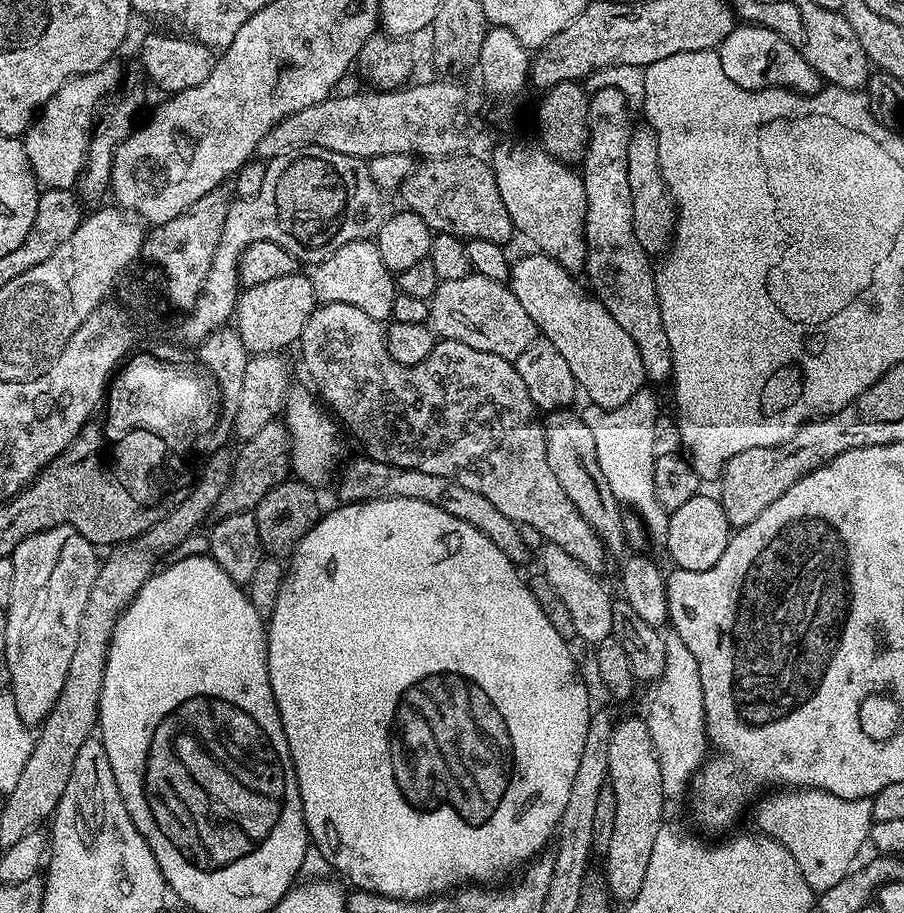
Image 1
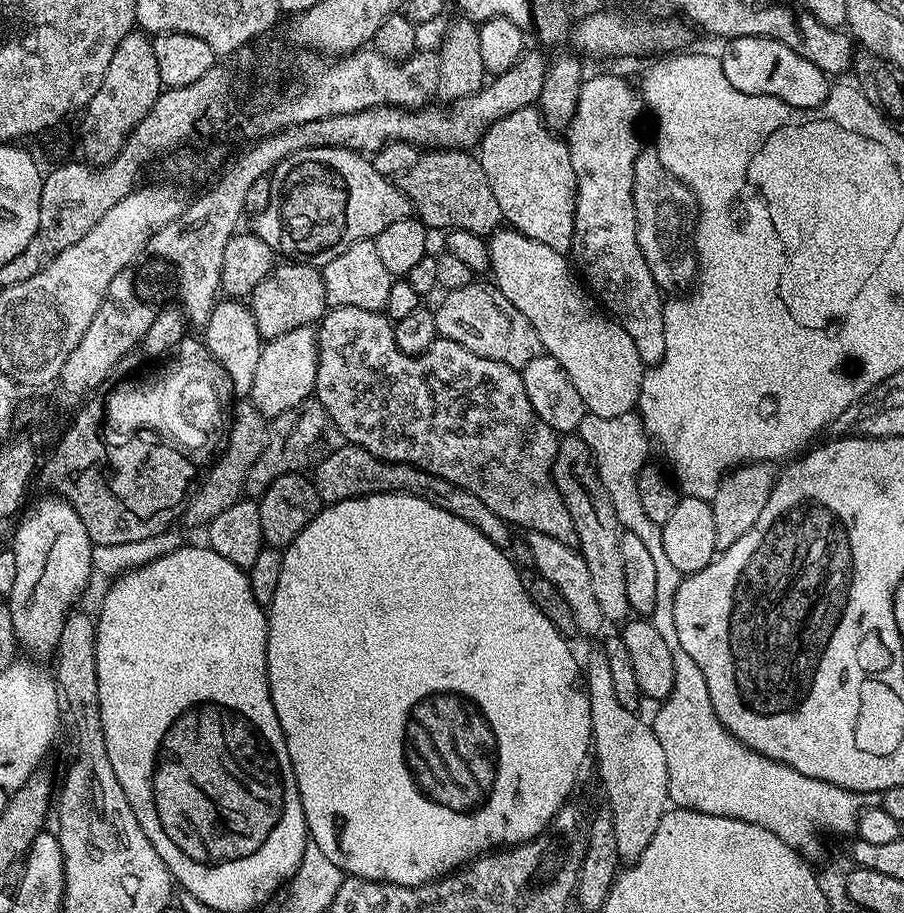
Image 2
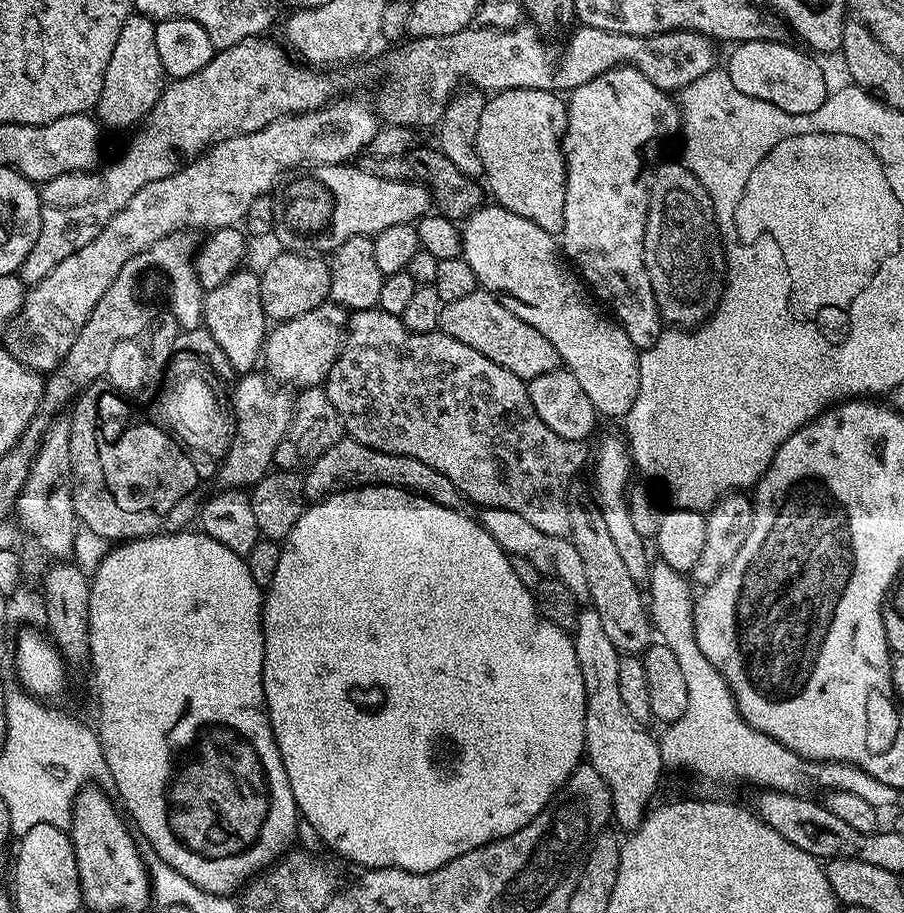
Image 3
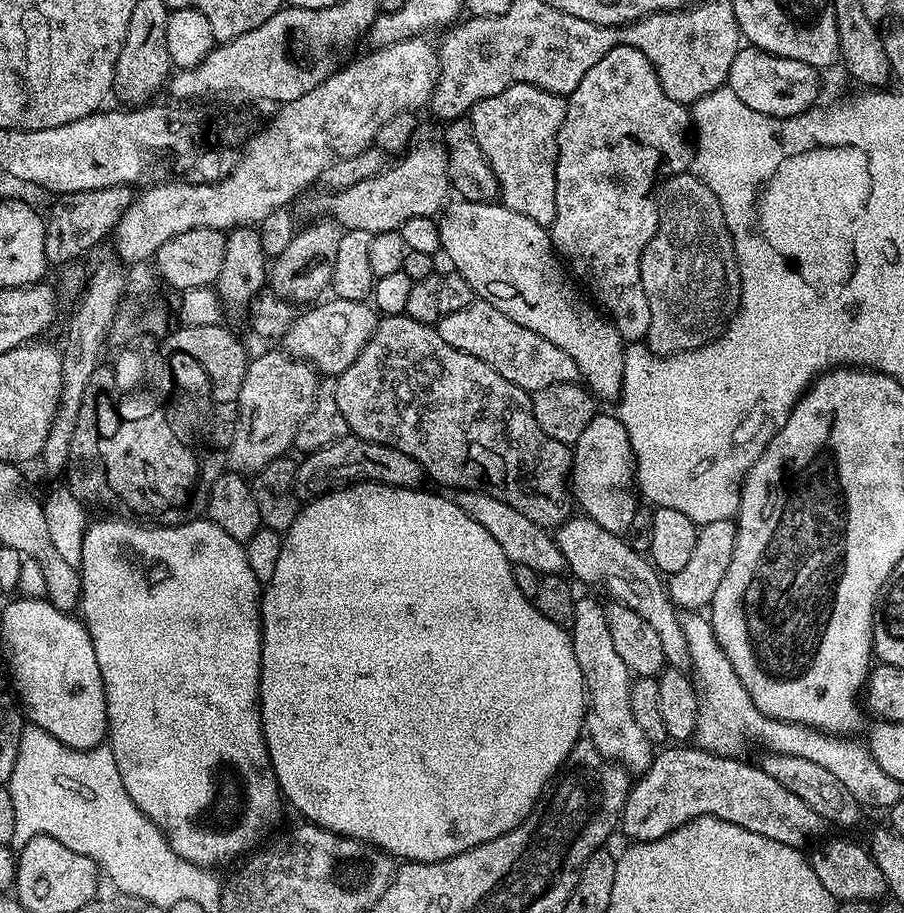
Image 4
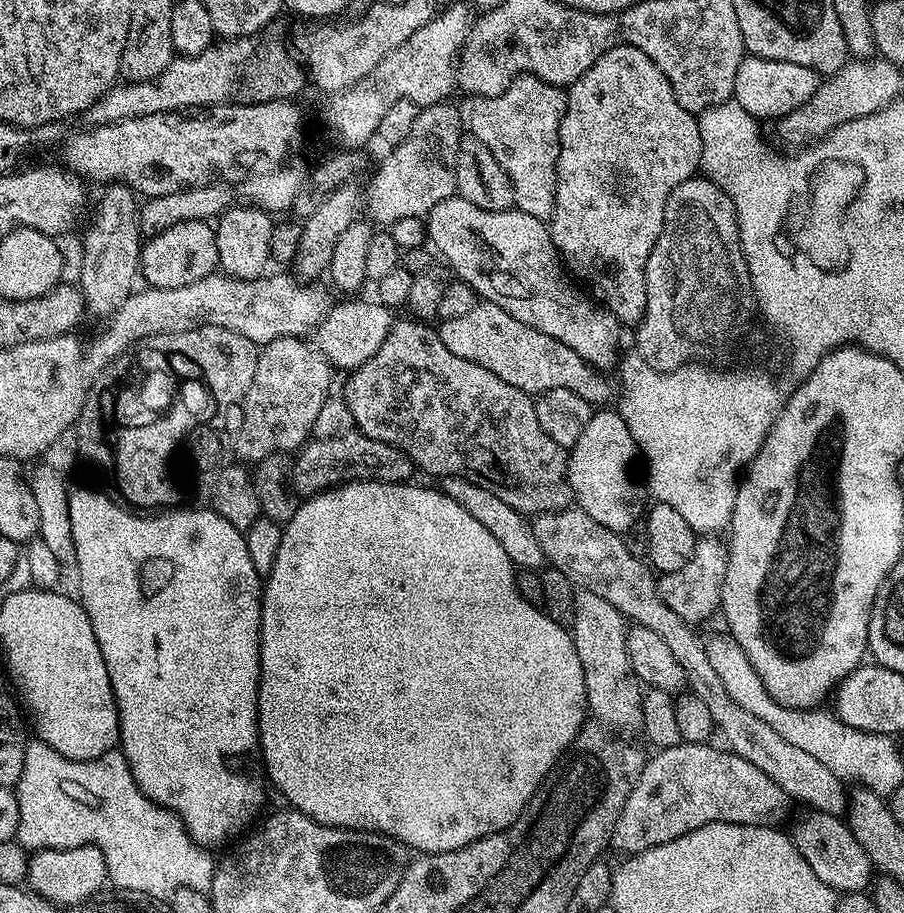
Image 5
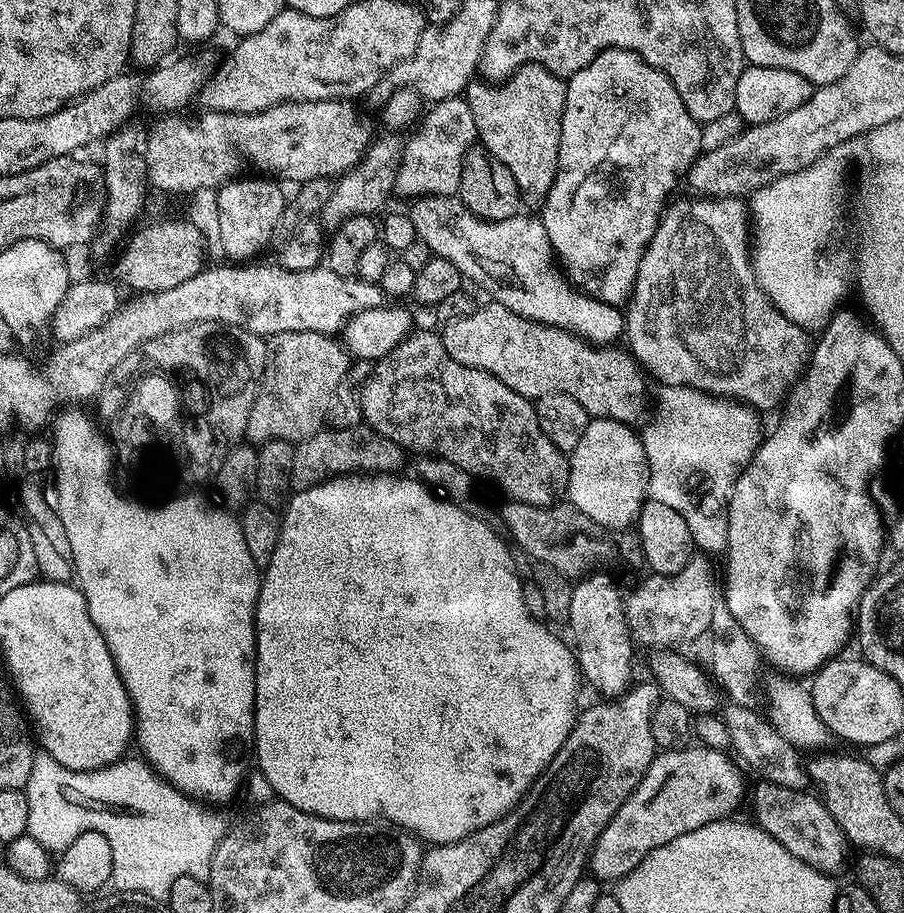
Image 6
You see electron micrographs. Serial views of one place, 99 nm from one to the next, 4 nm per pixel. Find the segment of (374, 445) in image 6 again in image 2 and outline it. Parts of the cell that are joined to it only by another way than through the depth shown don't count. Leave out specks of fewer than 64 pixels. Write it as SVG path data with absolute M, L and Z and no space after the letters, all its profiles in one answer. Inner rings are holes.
M341 443L341 448L336 448L320 465L316 468L314 483L321 501L325 505L337 504L343 500L353 500L359 496L369 496L370 494L406 494L414 498L422 498L430 502L430 506L438 506L438 510L446 510L462 522L470 522L474 530L482 530L494 546L507 549L514 539L513 529L482 498L474 498L470 490L462 490L454 482L446 482L446 478L430 474L413 464L399 464L378 458L370 454L370 450L361 448L358 444ZM513 532L513 533L512 533Z

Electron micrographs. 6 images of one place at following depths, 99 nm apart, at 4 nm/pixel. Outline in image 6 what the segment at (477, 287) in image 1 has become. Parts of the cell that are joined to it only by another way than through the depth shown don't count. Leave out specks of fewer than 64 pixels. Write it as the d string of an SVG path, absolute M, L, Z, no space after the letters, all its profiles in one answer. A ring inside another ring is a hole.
M481 303L474 310L474 314L469 314L467 318L458 318L443 325L442 339L446 354L450 354L454 362L462 362L462 366L494 374L498 382L506 382L510 390L522 394L527 400L534 402L539 396L546 394L570 394L574 402L578 402L588 411L589 417L597 420L617 420L631 426L636 424L635 420L644 412L644 399L648 396L648 388L644 385L645 373L631 352L620 346L597 346L572 332L522 318L514 314L514 310L501 304L487 303Z

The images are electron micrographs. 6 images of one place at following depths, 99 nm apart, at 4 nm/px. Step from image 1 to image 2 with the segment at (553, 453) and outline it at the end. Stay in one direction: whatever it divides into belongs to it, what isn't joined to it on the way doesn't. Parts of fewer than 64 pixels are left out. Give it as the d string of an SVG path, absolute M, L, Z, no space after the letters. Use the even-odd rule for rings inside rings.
M568 434L556 445L556 455L550 464L552 479L556 481L556 488L560 492L562 502L566 502L566 510L570 510L570 518L576 527L578 551L584 555L584 560L590 570L590 582L594 585L594 594L598 597L598 604L602 606L605 621L629 619L630 609L626 598L626 573L622 567L622 538L624 532L618 522L618 514L614 514L614 502L602 486L602 478L596 469L596 460L588 443L579 434Z

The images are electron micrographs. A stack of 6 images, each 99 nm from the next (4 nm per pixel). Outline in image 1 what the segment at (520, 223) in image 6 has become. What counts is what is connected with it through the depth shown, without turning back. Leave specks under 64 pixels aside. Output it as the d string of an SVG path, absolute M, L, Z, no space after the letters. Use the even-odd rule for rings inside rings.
M531 254L524 256L520 261L513 263L510 268L510 287L512 293L522 302L522 307L530 318L534 318L539 335L558 349L558 354L566 358L566 363L570 365L570 374L574 374L576 387L581 393L584 392L589 397L591 403L600 408L620 408L634 394L645 387L646 377L642 366L642 354L638 354L638 346L634 346L634 338L610 318L606 306L602 306L600 301L583 283L579 284L577 277L573 273L567 272L558 262L554 262L543 254Z

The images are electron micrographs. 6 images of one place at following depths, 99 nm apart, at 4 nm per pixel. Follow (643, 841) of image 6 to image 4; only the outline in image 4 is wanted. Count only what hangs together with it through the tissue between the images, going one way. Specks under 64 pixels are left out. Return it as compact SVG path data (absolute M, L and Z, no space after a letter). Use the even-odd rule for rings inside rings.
M695 746L668 747L660 750L665 752L657 751L653 755L651 766L637 779L640 781L637 784L635 781L629 787L624 815L620 817L620 828L629 836L629 841L657 840L698 816L716 816L725 825L732 827L733 824L736 828L745 828L748 831L745 833L753 837L782 842L782 846L801 850L823 841L823 836L830 831L830 825L822 818L822 814L817 814L811 806L806 806L806 802L802 802L798 794L786 790L786 786L782 786L778 778L770 778L770 774L766 774L763 767L756 765L755 768L754 765L747 764L747 759L744 758L716 756Z

